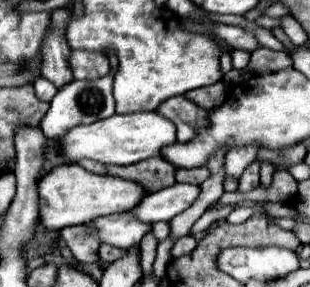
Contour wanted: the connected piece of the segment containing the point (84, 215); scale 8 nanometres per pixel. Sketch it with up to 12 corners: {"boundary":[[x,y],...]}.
{"boundary":[[62,164],[38,180],[42,226],[128,212],[142,186]]}

